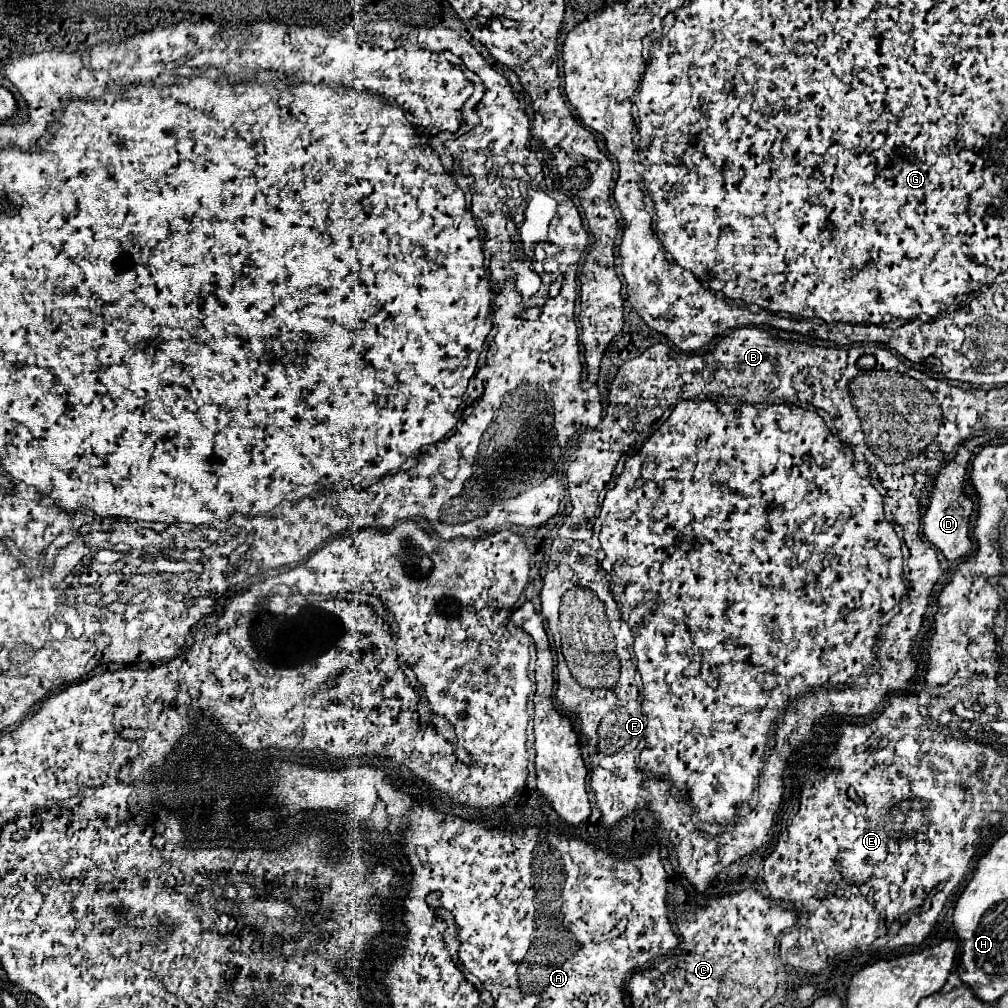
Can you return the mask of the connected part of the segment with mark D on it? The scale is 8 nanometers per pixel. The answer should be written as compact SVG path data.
M952 461L946 464L940 471L935 481L935 491L929 501L929 509L925 513L923 521L923 533L929 541L935 543L937 549L949 559L949 561L963 561L973 553L973 541L969 537L969 517L974 508L973 502L965 495L965 481L967 465L957 464Z

